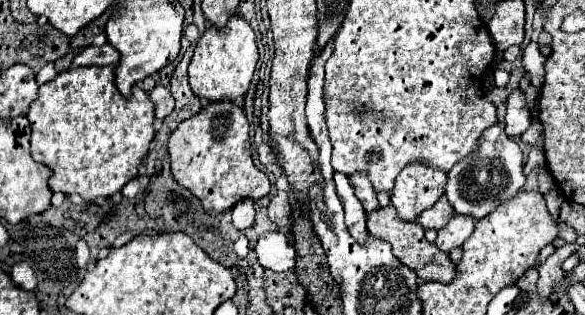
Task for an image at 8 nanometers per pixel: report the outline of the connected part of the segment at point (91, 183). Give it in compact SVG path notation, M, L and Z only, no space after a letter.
M106 65L106 67L72 67L70 71L60 73L54 81L50 81L50 83L46 83L46 85L40 87L38 99L30 105L28 119L30 119L30 123L32 123L32 141L30 141L30 143L32 143L32 157L34 157L38 163L50 167L52 173L54 173L54 175L50 177L50 181L48 181L50 189L52 189L52 191L60 191L60 193L64 193L64 195L78 193L84 201L94 201L94 199L98 199L98 197L112 197L112 195L114 195L116 191L120 191L130 179L134 179L134 177L138 175L138 165L140 165L142 159L148 155L150 143L152 143L152 139L154 139L154 127L152 127L152 123L154 123L154 103L152 103L152 101L148 99L148 95L146 95L140 87L136 87L136 85L132 87L130 99L124 99L124 97L120 95L120 91L116 89L114 67L110 67L110 65Z

